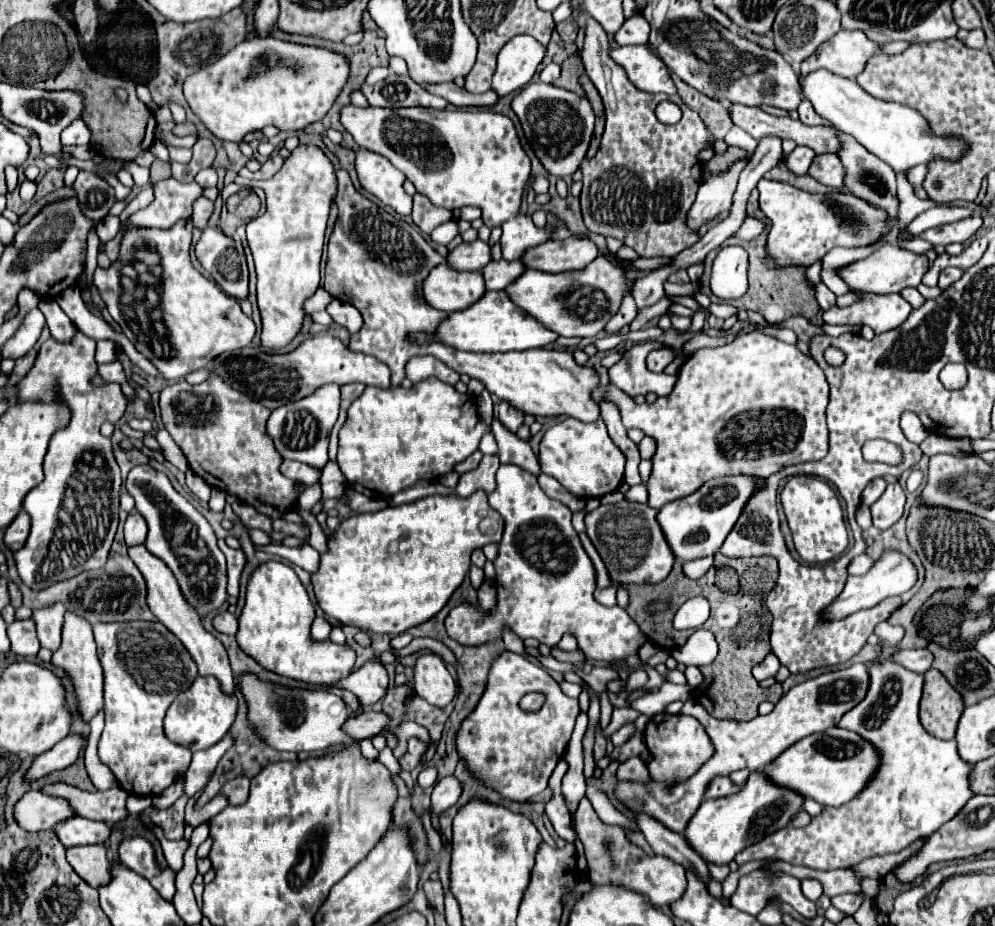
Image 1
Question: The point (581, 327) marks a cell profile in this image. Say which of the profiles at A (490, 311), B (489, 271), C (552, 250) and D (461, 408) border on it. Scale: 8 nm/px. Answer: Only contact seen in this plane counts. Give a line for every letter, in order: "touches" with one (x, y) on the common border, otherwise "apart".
A: touches (529, 314)
B: touches (514, 280)
C: touches (562, 272)
D: apart

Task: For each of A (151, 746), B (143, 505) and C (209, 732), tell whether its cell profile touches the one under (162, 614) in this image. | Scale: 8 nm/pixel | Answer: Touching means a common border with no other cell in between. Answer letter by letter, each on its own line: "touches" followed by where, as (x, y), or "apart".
A: touches (181, 643)
B: touches (175, 578)
C: touches (218, 683)

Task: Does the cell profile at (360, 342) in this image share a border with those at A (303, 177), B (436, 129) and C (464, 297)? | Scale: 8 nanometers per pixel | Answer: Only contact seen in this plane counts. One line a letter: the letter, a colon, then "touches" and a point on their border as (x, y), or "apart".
A: touches (337, 186)
B: apart
C: touches (424, 298)

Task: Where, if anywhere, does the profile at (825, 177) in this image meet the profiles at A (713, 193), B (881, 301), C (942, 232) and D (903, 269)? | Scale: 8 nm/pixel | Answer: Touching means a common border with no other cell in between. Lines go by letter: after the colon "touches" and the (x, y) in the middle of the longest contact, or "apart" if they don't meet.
A: apart
B: apart
C: apart
D: apart

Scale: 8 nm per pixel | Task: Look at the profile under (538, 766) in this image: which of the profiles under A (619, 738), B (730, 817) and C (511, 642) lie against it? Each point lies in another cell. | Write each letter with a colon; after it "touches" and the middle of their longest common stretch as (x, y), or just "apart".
A: apart
B: apart
C: touches (517, 653)

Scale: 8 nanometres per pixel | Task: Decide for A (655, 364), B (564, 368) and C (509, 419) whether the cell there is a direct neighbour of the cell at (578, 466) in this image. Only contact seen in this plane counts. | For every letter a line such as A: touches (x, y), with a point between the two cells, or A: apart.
A: apart
B: touches (580, 420)
C: apart

